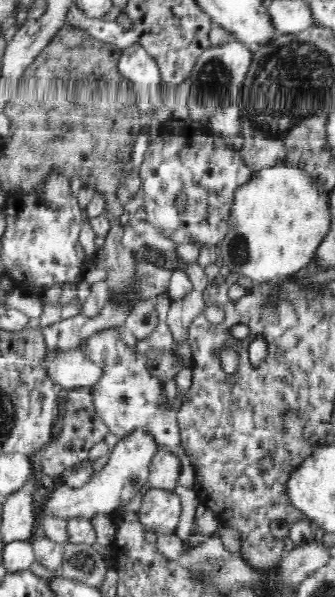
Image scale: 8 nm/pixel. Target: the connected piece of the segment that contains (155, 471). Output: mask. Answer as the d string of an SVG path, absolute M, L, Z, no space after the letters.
M161 447L150 464L148 484L151 488L174 491L179 484L180 462L168 448Z

